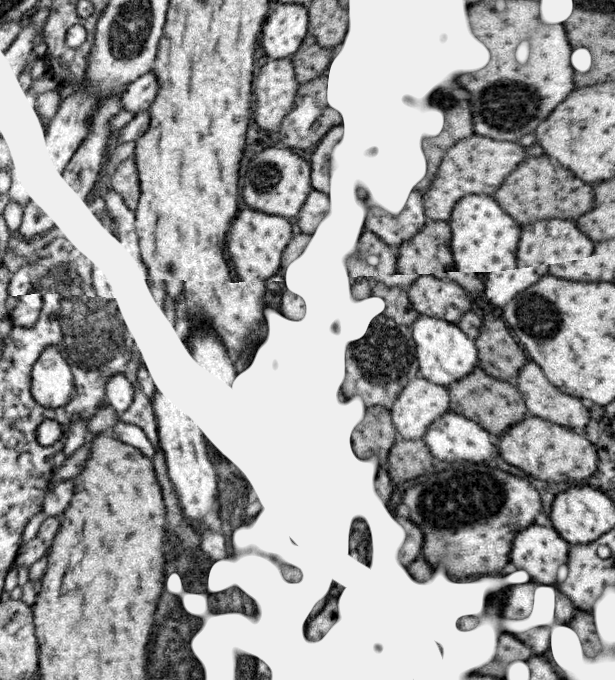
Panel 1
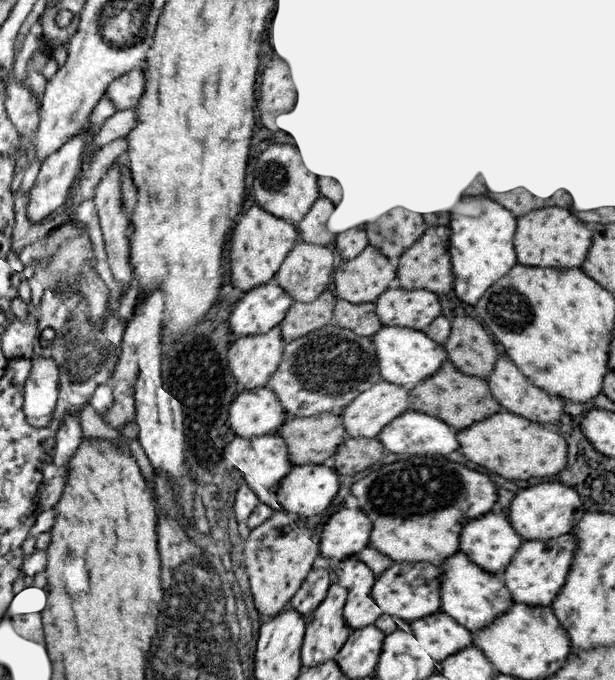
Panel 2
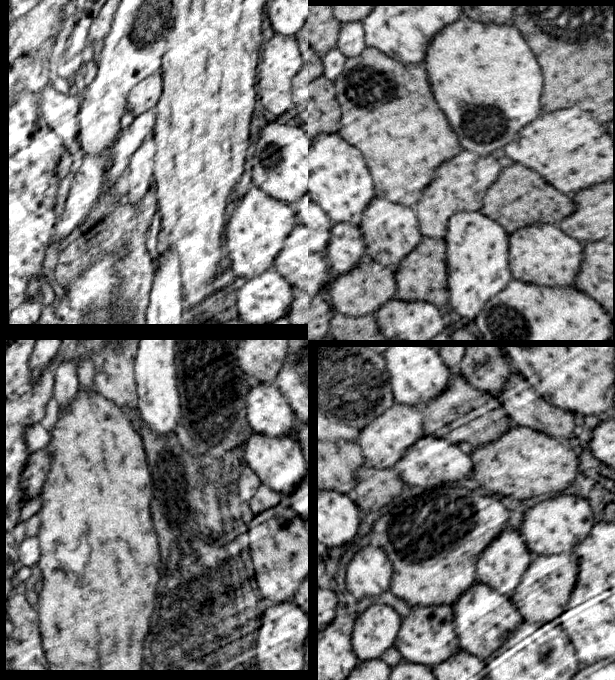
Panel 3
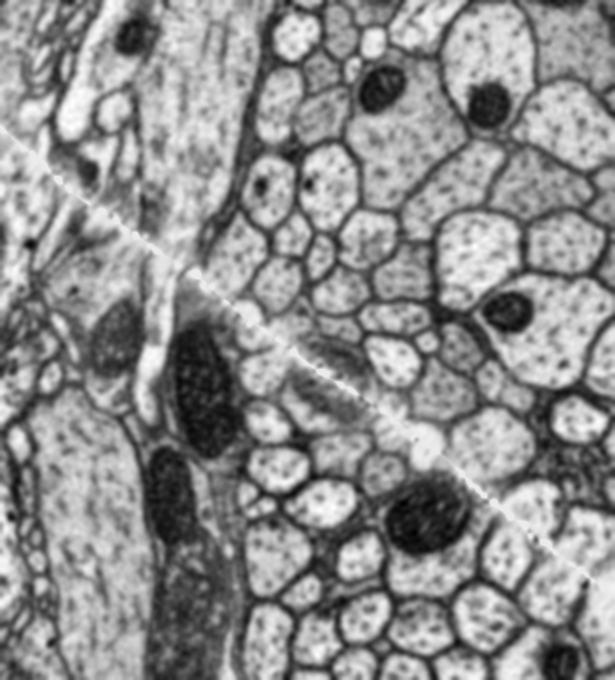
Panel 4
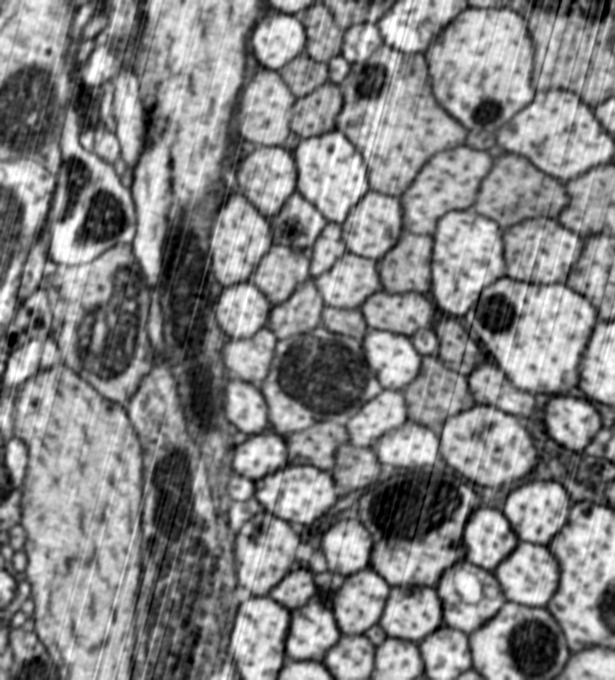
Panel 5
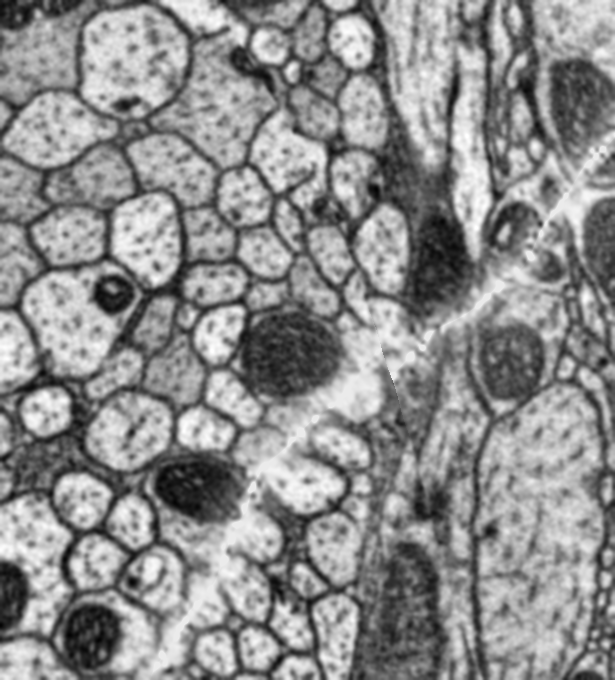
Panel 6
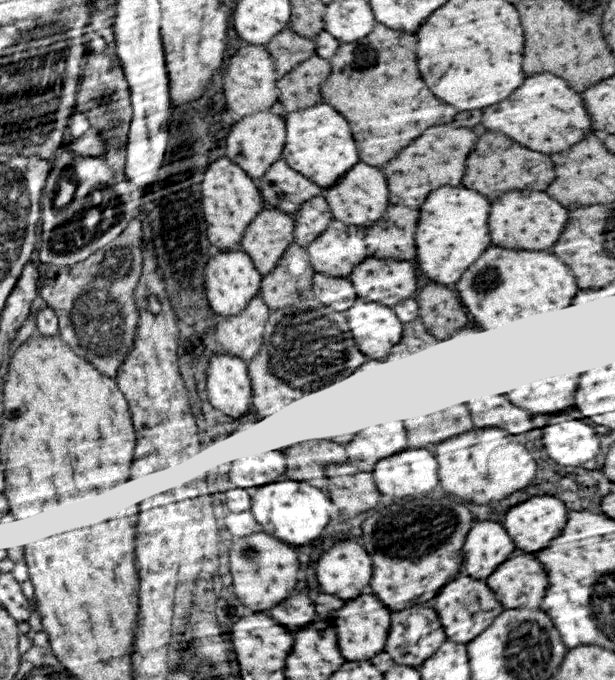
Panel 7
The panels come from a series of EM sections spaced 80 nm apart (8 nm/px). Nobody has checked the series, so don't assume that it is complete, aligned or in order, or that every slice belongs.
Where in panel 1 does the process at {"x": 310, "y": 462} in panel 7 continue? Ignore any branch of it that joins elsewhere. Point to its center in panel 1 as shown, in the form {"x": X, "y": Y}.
{"x": 371, "y": 434}

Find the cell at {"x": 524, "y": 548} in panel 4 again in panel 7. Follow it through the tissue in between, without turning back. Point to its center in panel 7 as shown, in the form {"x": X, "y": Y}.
{"x": 486, "y": 548}

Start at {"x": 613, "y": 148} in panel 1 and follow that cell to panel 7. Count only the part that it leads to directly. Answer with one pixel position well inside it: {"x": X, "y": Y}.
{"x": 543, "y": 114}

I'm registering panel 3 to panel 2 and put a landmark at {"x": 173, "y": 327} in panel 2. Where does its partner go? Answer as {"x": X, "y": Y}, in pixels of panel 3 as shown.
{"x": 189, "y": 317}

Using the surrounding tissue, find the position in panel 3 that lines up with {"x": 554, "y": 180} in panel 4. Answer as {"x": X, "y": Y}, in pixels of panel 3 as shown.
{"x": 531, "y": 195}

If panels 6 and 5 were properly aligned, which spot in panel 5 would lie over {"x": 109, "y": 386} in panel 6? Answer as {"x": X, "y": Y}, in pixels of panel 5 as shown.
{"x": 502, "y": 398}

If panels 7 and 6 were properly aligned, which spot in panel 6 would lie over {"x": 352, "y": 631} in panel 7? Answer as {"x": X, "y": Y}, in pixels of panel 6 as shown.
{"x": 261, "y": 592}

